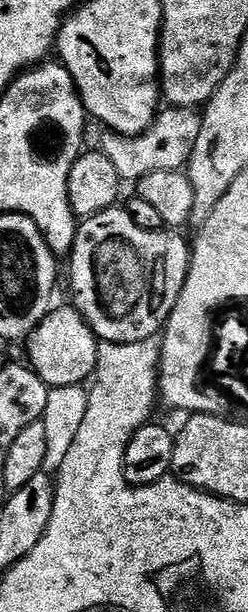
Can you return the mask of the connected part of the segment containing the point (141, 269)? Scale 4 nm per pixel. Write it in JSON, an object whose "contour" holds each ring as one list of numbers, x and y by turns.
{"contour":[[112,208,110,210,102,210,99,214,95,214,91,218,84,218,78,223,75,231,75,243,69,255,69,263,71,262,71,294,73,305,79,311,81,317,84,318,91,326,91,331,95,334,100,342,135,342,145,338,155,338,166,327,167,317,173,312,173,308,177,304,177,300,181,296,181,288,187,279,187,269,191,266,191,246,182,238,182,233,172,232,170,229,162,230,146,230,137,224,133,224,126,208]]}

